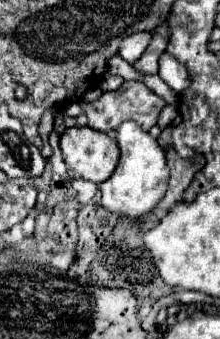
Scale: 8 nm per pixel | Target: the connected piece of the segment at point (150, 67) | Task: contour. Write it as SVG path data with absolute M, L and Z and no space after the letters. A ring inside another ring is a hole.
M150 41L150 45L144 51L142 59L138 59L136 63L132 63L132 67L140 75L156 75L158 73L158 57L160 57L160 53L164 49L166 49L166 41Z

